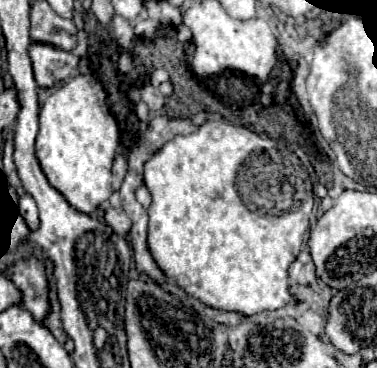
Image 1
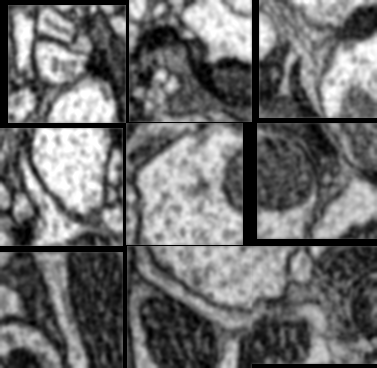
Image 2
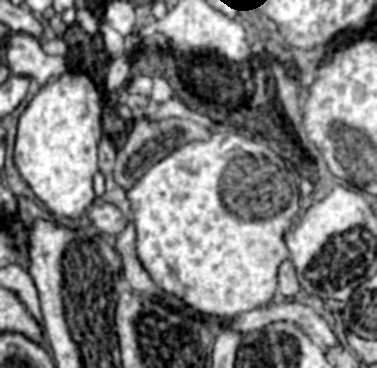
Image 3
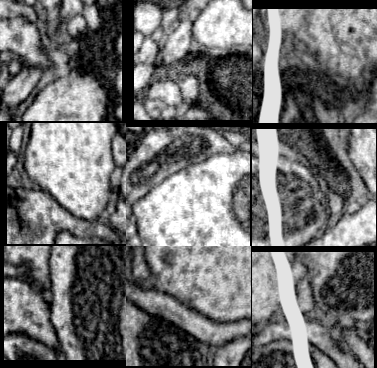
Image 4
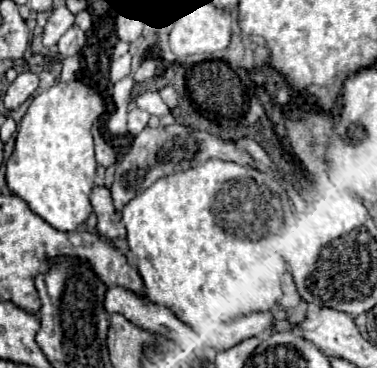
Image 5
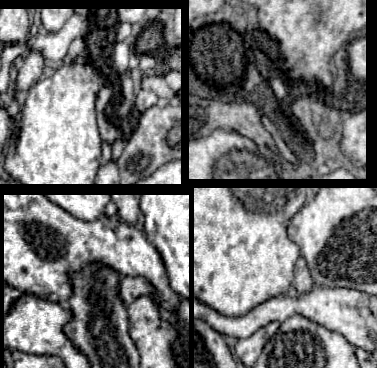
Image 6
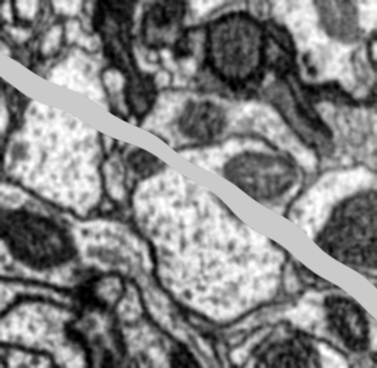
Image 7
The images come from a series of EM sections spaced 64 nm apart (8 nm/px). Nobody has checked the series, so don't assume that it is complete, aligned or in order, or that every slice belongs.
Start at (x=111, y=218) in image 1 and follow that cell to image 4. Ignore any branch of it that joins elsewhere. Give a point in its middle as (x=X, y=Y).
(x=125, y=219)

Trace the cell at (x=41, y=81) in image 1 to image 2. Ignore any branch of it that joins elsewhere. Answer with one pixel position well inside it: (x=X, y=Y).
(x=55, y=63)

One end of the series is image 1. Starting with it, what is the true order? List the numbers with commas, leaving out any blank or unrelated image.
1, 2, 3, 4, 5, 6, 7

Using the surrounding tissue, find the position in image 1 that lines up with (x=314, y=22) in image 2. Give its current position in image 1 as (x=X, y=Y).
(x=307, y=27)

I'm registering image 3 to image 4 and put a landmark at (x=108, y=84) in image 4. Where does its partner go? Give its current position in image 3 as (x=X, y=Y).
(x=101, y=80)

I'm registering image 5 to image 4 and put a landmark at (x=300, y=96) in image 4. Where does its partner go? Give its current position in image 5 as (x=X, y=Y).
(x=267, y=98)

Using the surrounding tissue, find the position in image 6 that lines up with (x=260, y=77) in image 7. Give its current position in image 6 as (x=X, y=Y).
(x=243, y=80)

